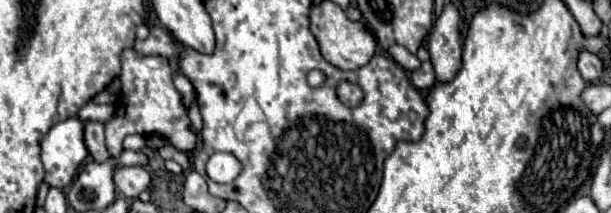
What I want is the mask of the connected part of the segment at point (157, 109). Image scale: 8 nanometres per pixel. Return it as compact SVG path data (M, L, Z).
M125 49L121 53L121 105L115 109L115 119L105 123L105 141L111 155L119 155L123 149L123 139L131 133L139 135L163 135L171 139L173 147L189 153L197 135L191 129L187 111L181 105L181 95L173 85L173 69L167 57L161 55L137 55L135 49Z

